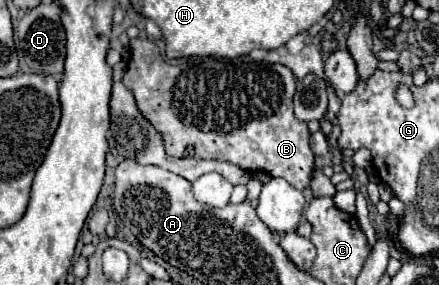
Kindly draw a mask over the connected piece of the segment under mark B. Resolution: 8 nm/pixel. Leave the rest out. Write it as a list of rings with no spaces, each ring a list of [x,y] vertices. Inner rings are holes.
[[[148,38],[130,40],[132,60],[122,78],[122,84],[134,94],[136,106],[142,116],[164,138],[168,156],[174,158],[200,158],[200,160],[226,160],[246,172],[266,172],[288,180],[294,188],[304,190],[310,186],[314,172],[314,154],[310,150],[310,132],[304,122],[296,120],[292,112],[292,96],[296,92],[296,78],[292,70],[282,64],[258,64],[222,58],[188,58],[184,64],[166,64]]]

